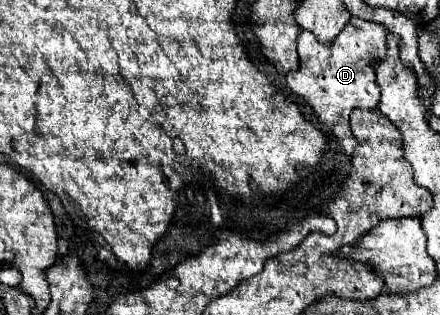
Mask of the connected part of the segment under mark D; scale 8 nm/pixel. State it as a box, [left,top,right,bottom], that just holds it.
[287,17,387,157]

